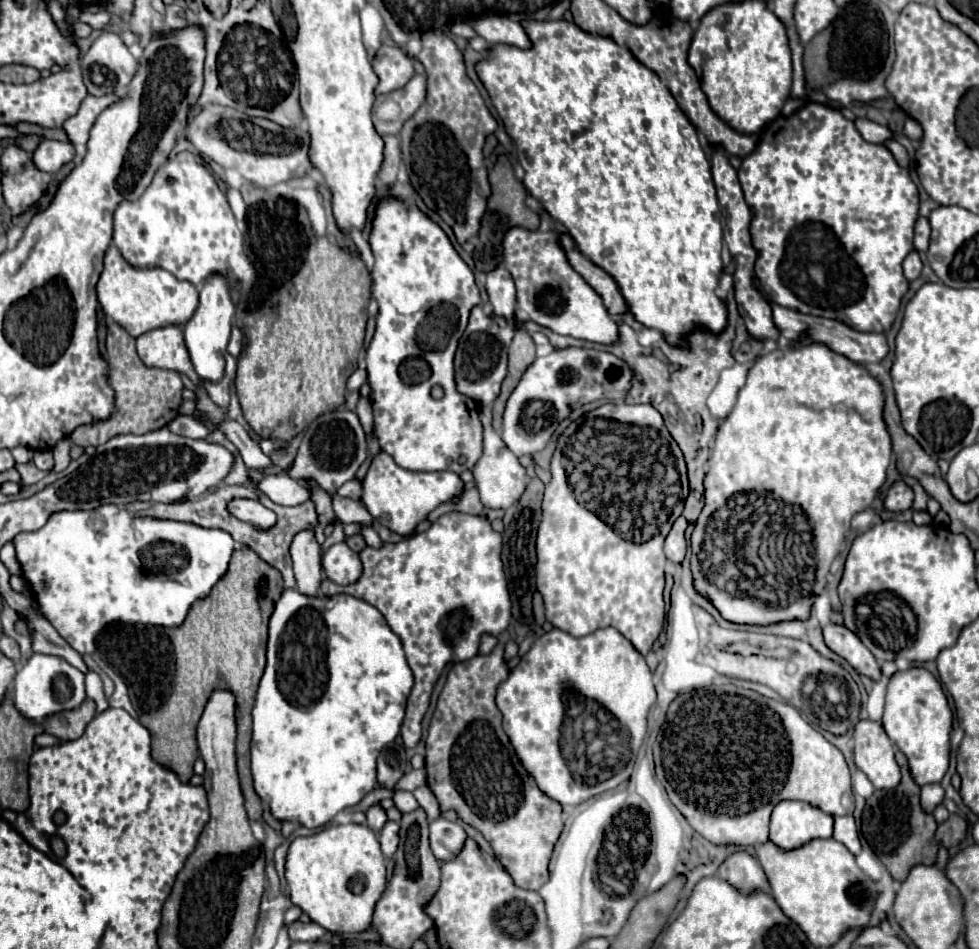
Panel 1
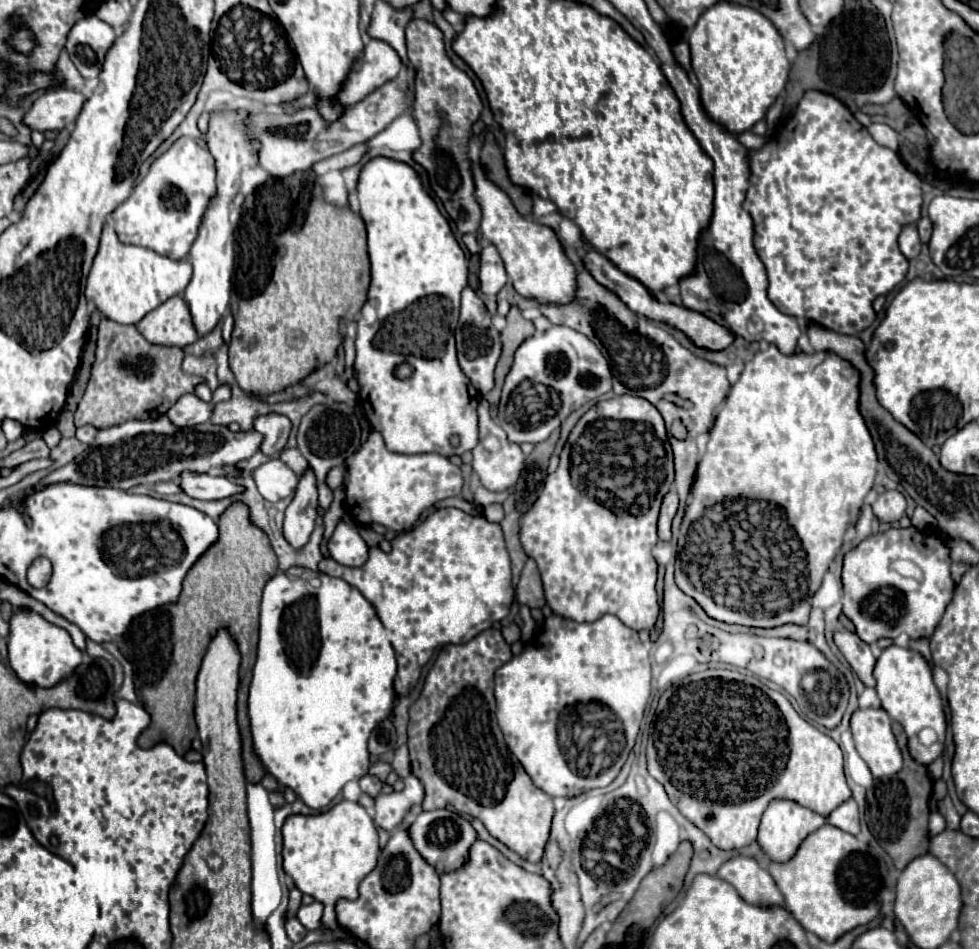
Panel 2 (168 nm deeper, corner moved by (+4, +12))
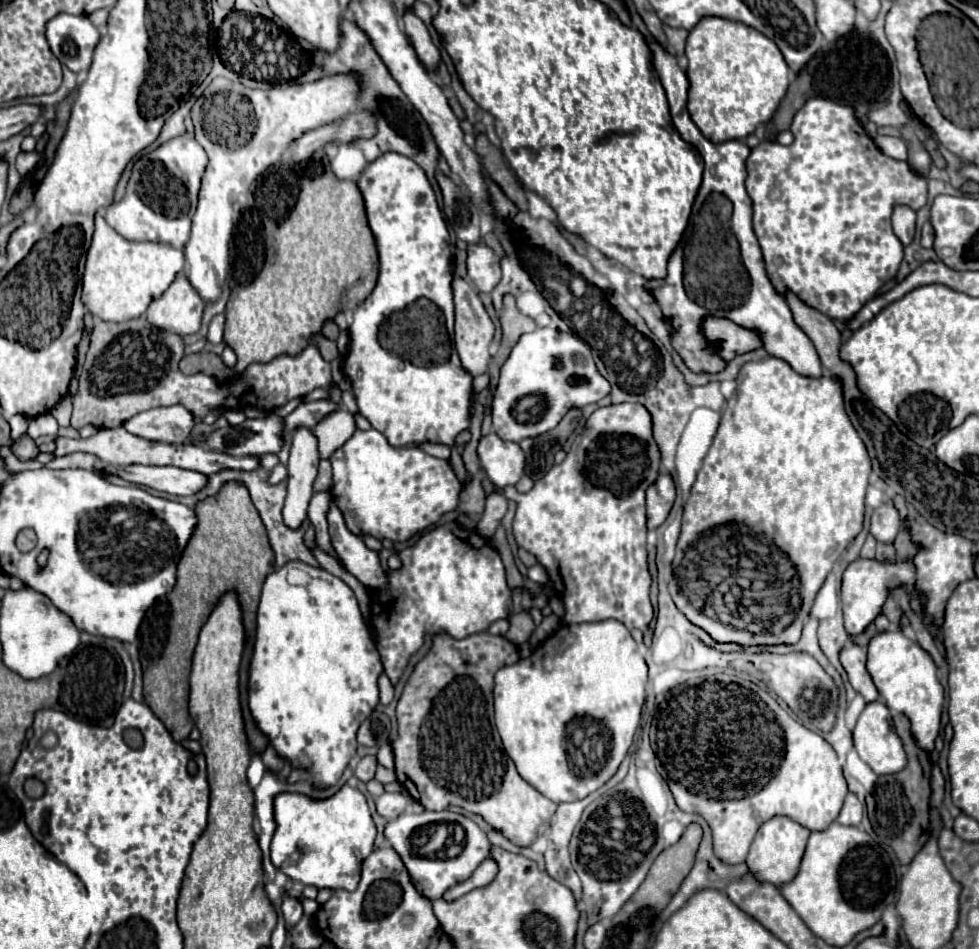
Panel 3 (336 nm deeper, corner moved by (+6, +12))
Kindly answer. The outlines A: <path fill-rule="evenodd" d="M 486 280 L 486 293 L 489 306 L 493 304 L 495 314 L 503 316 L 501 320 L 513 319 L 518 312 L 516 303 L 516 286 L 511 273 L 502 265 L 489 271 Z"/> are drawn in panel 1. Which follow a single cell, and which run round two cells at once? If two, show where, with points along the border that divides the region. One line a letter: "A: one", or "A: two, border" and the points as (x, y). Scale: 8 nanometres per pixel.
A: one

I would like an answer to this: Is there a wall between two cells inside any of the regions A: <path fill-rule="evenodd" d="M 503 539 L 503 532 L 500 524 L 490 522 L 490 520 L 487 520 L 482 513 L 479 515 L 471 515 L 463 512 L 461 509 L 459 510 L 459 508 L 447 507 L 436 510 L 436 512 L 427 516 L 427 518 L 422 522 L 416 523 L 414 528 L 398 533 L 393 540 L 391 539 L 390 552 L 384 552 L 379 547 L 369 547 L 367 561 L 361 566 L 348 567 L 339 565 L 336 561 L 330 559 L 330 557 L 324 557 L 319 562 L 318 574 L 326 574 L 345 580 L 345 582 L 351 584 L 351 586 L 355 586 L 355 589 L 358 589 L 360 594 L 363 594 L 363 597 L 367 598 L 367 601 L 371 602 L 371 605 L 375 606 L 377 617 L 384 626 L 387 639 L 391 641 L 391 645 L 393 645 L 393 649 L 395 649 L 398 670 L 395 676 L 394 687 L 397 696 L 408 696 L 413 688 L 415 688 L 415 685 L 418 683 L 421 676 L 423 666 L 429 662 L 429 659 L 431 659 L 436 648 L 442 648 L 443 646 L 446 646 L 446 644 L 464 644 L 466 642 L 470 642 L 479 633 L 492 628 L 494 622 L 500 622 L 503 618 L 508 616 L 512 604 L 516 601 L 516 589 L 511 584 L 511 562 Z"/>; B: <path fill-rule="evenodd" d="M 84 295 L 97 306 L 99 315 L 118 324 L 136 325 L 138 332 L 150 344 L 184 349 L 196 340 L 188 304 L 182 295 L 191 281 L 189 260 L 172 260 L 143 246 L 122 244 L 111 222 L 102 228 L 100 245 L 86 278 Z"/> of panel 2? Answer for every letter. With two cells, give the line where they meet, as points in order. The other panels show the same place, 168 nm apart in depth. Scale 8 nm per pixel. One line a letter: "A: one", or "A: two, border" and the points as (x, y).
A: one
B: two, border (181, 295), (169, 297), (151, 309), (135, 324)

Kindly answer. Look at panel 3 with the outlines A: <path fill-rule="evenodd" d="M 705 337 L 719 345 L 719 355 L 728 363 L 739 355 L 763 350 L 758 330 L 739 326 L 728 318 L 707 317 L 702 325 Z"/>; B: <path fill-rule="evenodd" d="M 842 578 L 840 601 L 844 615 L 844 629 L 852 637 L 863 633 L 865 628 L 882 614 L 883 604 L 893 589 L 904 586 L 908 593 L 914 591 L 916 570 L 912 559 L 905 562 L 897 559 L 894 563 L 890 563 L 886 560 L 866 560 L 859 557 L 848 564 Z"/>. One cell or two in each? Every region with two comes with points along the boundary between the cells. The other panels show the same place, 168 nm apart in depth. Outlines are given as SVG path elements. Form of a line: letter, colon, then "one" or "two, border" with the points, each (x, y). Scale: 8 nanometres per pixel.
A: one
B: one

